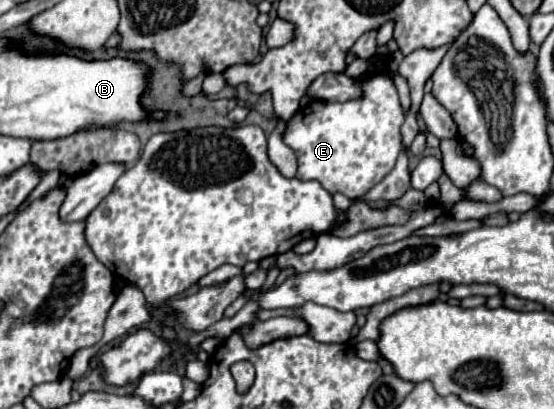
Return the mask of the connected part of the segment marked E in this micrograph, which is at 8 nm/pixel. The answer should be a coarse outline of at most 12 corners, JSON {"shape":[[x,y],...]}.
{"shape":[[391,55],[363,97],[311,101],[283,139],[297,179],[359,199],[391,173],[405,111]]}

